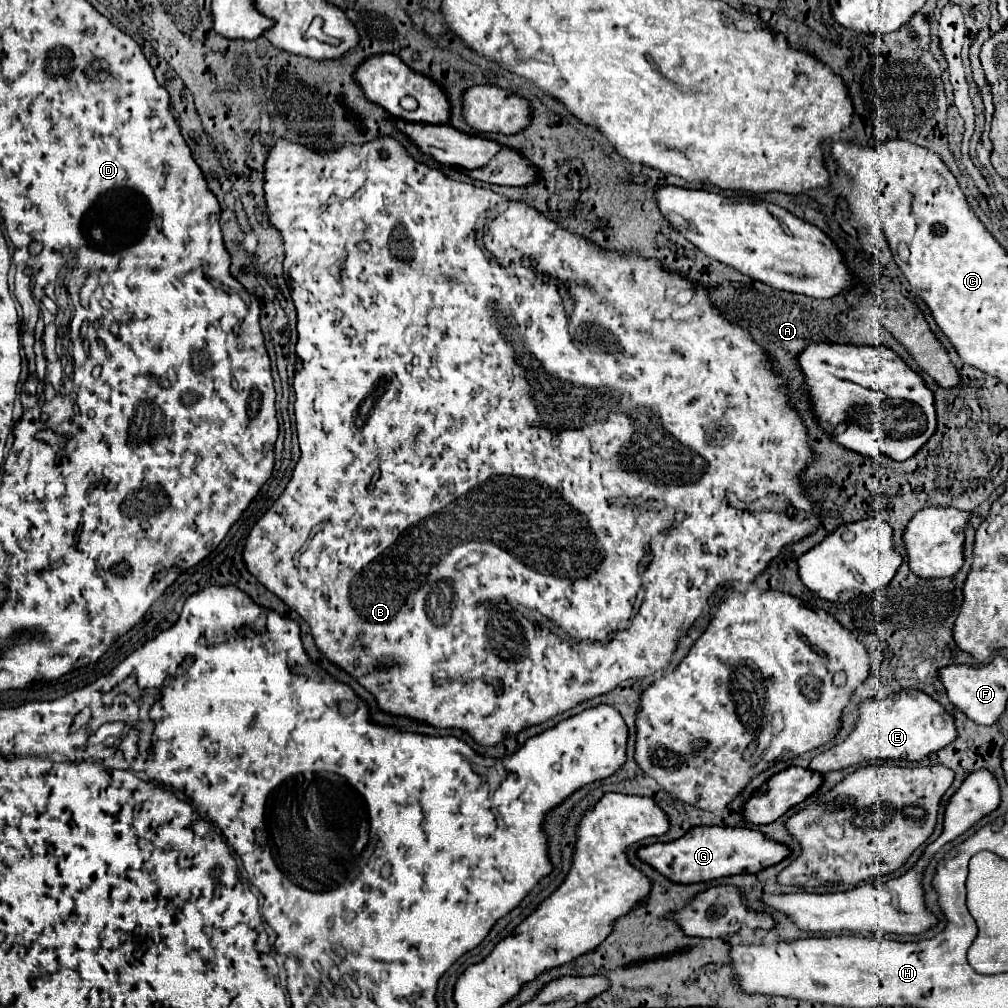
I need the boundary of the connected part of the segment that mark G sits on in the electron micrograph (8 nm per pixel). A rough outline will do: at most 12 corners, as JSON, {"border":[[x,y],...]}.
{"border":[[698,826],[640,858],[674,882],[760,872],[790,850],[754,828]]}

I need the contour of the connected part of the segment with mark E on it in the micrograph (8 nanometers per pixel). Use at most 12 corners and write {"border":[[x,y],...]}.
{"border":[[920,690],[866,700],[854,732],[810,770],[920,762],[958,738]]}

